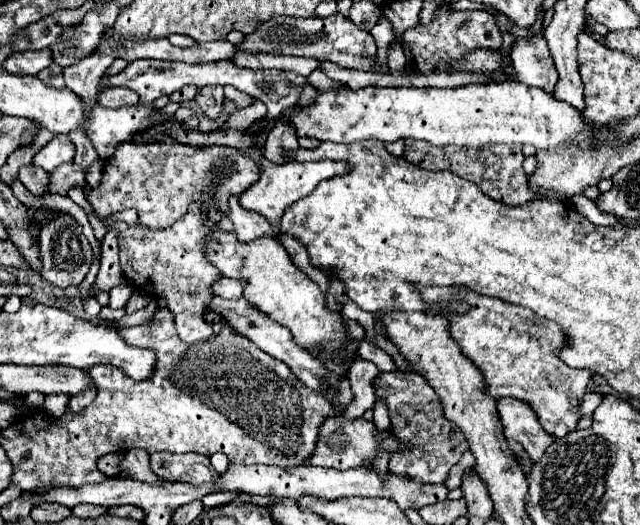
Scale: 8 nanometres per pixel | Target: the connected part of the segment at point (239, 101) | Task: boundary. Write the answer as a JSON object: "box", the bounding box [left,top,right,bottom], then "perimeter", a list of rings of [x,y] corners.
{"box":[224,87,252,109],"perimeter":[[[224,87],[224,95],[226,95],[238,109],[242,109],[242,107],[246,107],[246,105],[252,105],[252,97],[236,91],[234,87]]]}

